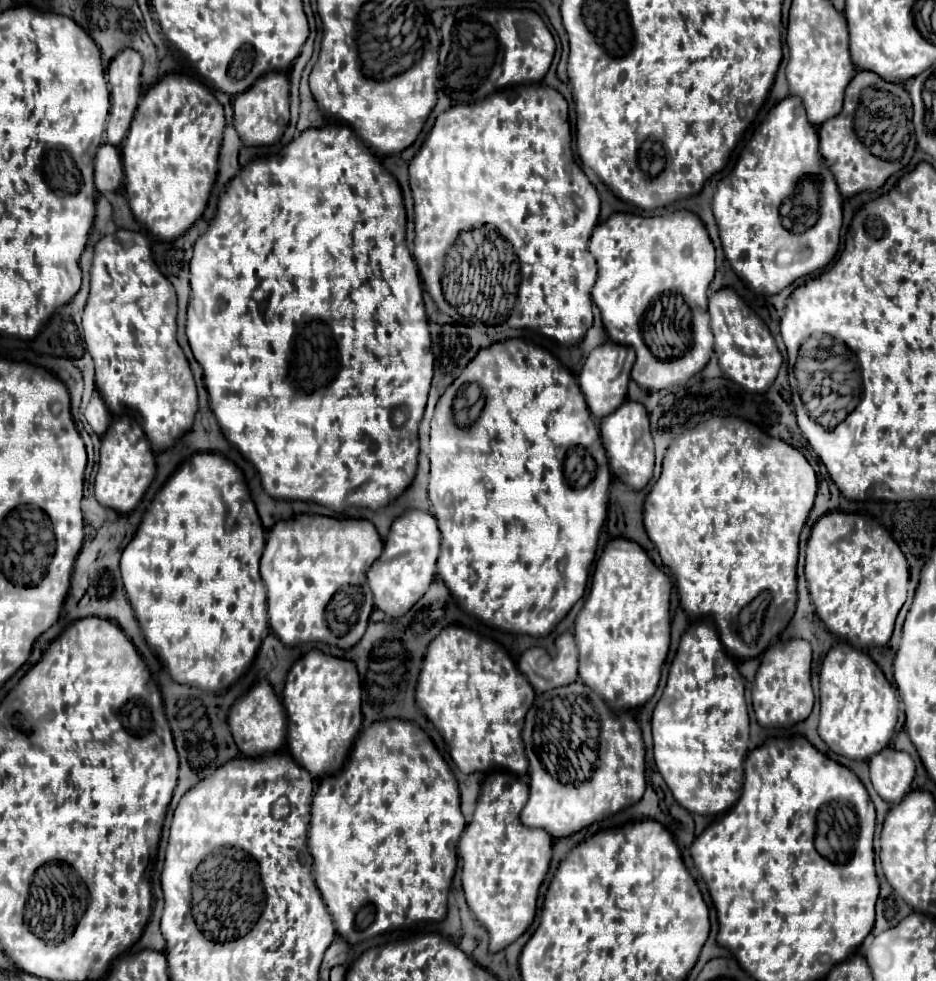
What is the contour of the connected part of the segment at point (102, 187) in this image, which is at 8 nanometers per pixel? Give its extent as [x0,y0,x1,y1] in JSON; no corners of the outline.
[95,143,123,193]

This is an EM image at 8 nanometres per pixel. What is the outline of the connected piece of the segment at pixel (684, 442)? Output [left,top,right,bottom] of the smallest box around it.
[645,417,817,657]

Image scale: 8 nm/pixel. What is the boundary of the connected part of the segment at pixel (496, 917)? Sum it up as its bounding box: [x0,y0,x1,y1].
[459,771,551,951]

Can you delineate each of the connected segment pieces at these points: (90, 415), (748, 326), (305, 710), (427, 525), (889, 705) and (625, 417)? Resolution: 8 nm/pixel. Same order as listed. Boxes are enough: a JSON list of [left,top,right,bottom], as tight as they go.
[[83,391,111,437],[709,287,781,393],[283,651,361,777],[367,509,441,617],[819,641,899,761],[601,401,655,489]]

